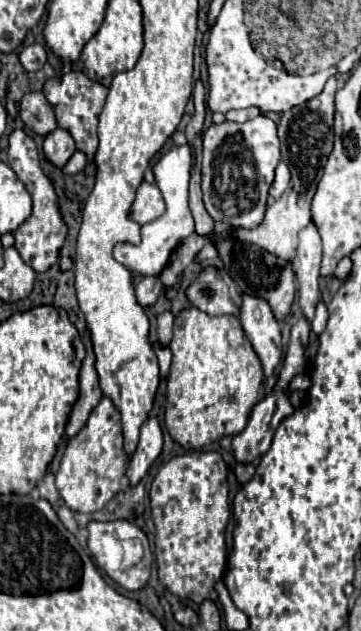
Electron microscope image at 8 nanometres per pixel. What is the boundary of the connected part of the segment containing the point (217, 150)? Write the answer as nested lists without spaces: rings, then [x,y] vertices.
[[[259,114],[243,124],[223,122],[213,124],[203,134],[203,202],[213,220],[229,226],[255,228],[267,208],[267,190],[273,182],[275,166],[279,164],[277,126],[271,118]]]

